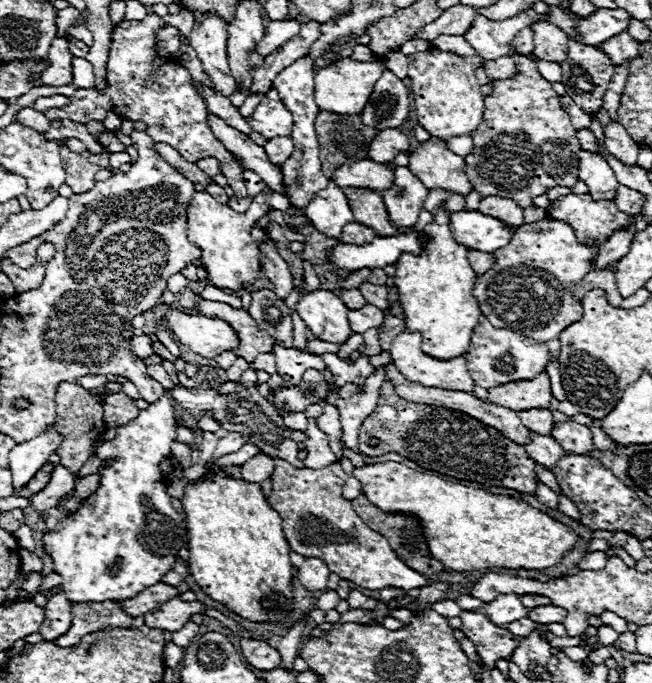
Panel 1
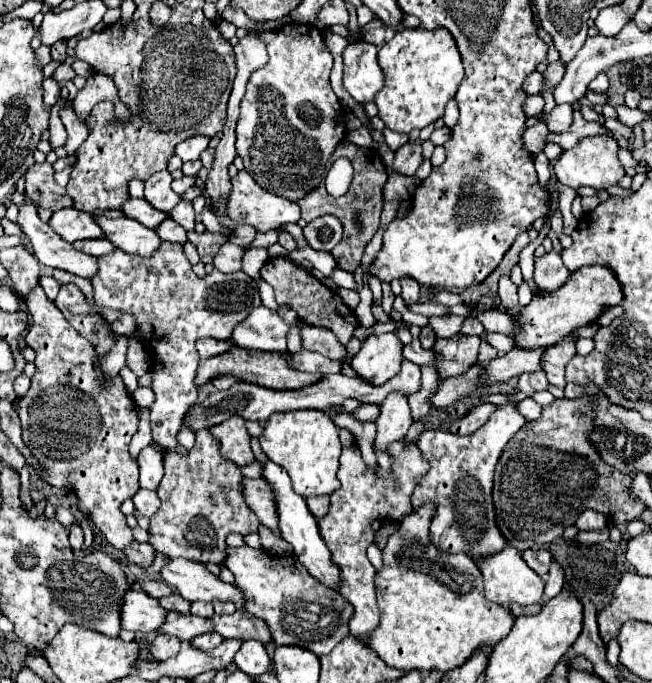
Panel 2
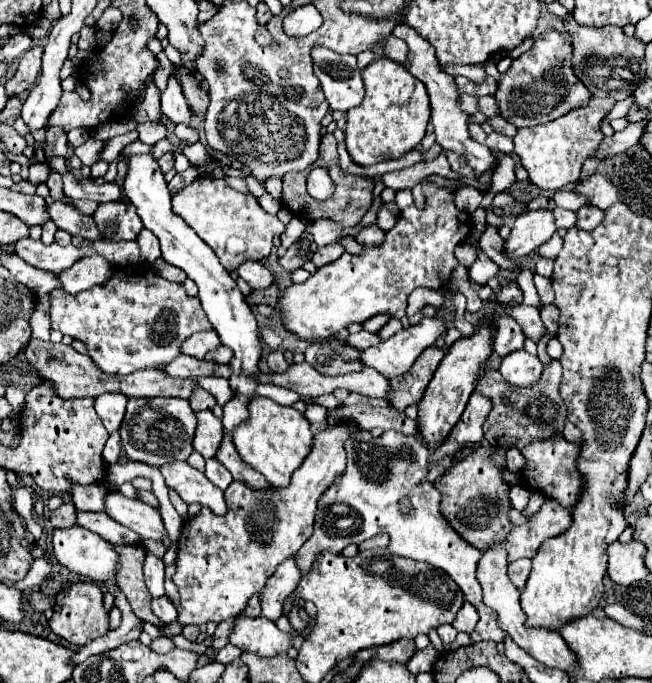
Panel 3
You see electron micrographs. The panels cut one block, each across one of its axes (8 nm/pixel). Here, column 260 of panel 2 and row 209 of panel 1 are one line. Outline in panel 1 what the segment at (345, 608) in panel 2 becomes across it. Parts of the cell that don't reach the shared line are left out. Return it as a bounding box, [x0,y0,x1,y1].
[550,194,630,246]

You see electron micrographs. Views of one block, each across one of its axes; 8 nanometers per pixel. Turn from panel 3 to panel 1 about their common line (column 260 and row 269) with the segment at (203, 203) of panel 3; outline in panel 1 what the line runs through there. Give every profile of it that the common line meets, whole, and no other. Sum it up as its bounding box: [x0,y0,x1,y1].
[188,188,302,292]

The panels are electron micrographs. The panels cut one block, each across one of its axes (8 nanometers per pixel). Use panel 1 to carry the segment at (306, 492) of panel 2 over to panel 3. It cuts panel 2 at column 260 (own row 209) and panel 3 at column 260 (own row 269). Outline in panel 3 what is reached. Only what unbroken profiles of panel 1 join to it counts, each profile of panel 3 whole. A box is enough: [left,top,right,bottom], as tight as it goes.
[232,396,314,488]

